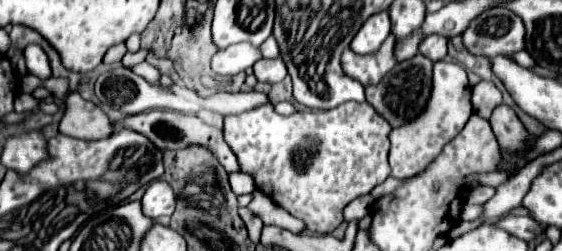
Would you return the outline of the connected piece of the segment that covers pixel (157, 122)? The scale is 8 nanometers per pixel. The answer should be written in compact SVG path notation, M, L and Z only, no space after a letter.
M153 110L153 112L141 112L141 114L135 114L131 118L127 118L123 122L127 128L139 132L139 134L145 134L157 148L169 148L169 150L175 150L175 148L185 148L193 142L197 144L205 144L213 150L213 154L219 158L221 166L229 172L237 172L239 170L239 164L237 164L237 158L233 156L231 148L225 144L223 140L223 132L219 128L213 128L209 124L205 124L201 118L197 116L191 116L191 114L181 114L181 112L173 112L173 110Z

